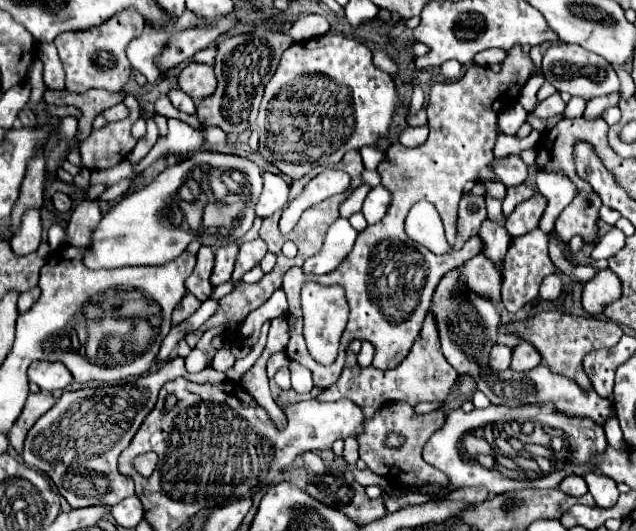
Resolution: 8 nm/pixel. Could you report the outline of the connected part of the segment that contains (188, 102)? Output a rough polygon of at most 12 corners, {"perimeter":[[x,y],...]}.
{"perimeter":[[172,88],[168,98],[176,110],[194,114],[194,100],[180,88]]}

